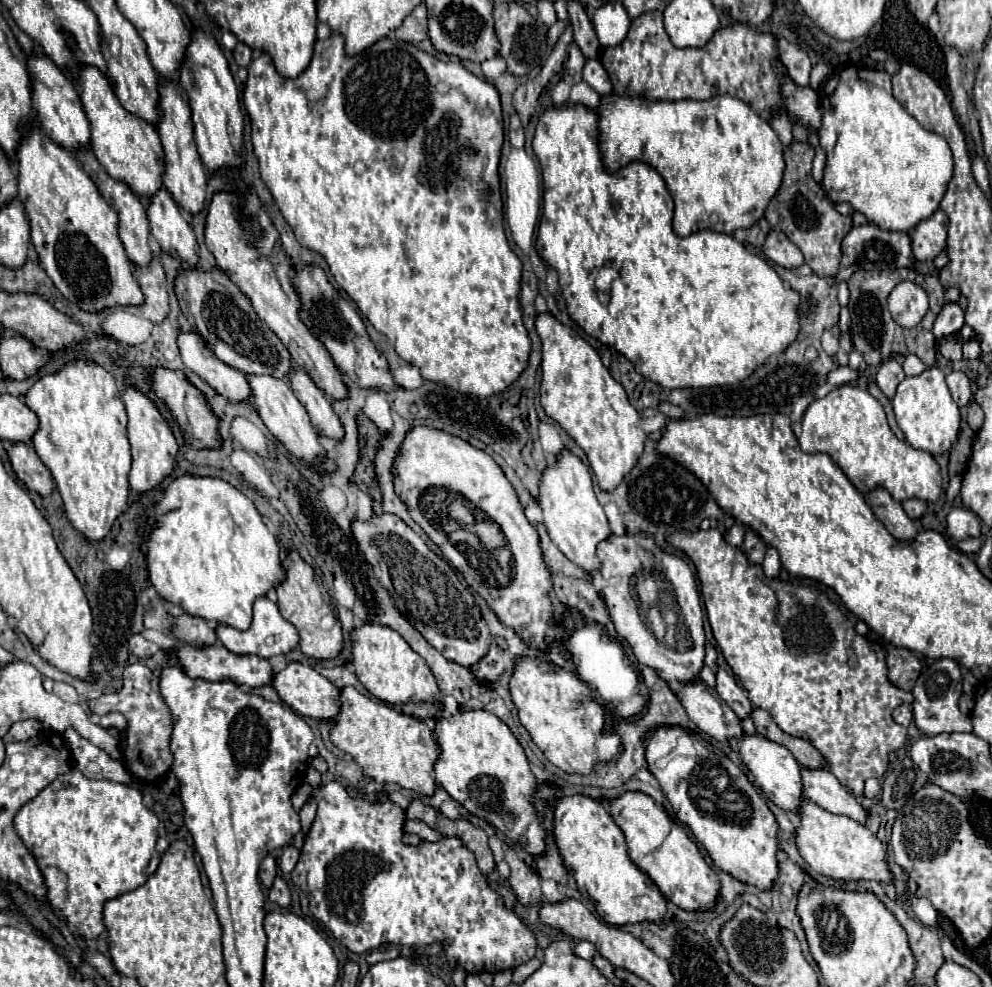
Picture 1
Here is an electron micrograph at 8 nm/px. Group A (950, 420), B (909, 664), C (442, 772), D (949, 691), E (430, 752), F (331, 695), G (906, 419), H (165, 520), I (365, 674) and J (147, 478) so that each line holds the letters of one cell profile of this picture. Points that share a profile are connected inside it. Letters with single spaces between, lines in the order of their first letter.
A G
B
C
D
E
F
H
I
J

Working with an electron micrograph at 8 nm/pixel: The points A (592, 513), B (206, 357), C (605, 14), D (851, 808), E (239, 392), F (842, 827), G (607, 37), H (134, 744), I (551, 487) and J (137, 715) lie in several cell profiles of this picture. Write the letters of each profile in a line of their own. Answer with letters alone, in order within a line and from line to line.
A I
B E
C G
D
F
H J

